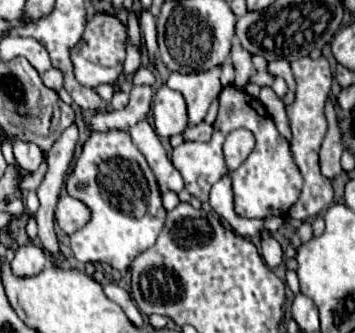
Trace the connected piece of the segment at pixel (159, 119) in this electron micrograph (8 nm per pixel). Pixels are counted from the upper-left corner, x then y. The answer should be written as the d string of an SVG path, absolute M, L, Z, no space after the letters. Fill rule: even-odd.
M166 84L160 86L154 94L154 128L162 138L170 138L174 134L182 134L188 126L186 100L180 92L174 92Z

